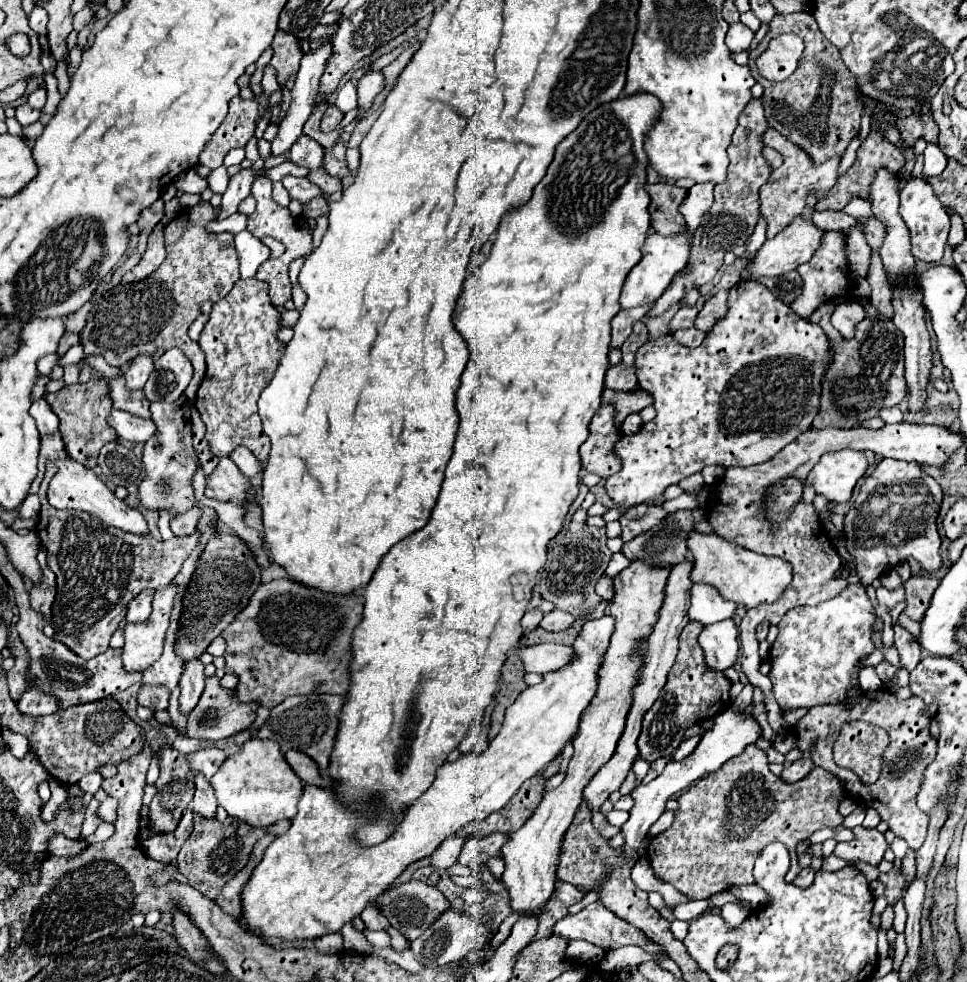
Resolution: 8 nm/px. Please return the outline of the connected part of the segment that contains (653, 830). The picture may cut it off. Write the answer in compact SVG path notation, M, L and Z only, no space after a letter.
M664 812L652 826L650 826L650 830L648 830L648 838L654 838L654 836L658 836L658 834L662 834L666 828L670 828L670 822L672 822L672 818L674 818L674 814L672 812Z

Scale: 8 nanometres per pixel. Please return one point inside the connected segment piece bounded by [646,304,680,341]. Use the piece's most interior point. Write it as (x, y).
(658, 326)

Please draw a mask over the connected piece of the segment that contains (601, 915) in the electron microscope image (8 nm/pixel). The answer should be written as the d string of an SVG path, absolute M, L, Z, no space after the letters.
M592 902L592 904L588 904L588 906L582 908L576 916L568 914L566 918L562 918L562 920L554 926L554 934L558 934L558 936L580 936L582 940L586 940L586 942L590 942L590 944L596 944L596 946L600 946L600 948L604 948L604 950L616 950L616 948L634 944L634 946L644 948L644 950L650 952L650 954L654 954L654 952L662 952L662 954L664 954L664 950L662 950L660 946L648 944L648 942L644 940L644 934L642 934L638 928L630 926L628 922L624 922L622 918L618 918L614 912L606 910L606 906L602 906L602 902Z

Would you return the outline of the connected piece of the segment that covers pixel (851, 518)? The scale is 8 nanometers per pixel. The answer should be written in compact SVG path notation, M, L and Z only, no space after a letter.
M884 458L876 466L860 486L860 496L844 518L846 548L864 586L880 578L880 574L886 572L886 566L892 568L908 558L916 558L928 572L940 568L940 534L936 530L940 502L942 488L932 476L922 472L920 464Z

